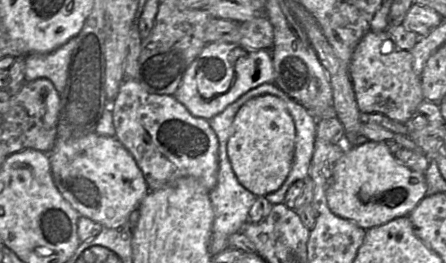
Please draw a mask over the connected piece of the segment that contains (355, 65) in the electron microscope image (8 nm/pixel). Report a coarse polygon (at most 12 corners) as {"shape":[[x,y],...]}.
{"shape":[[370,29],[348,66],[360,112],[407,123],[425,100],[411,52]]}

